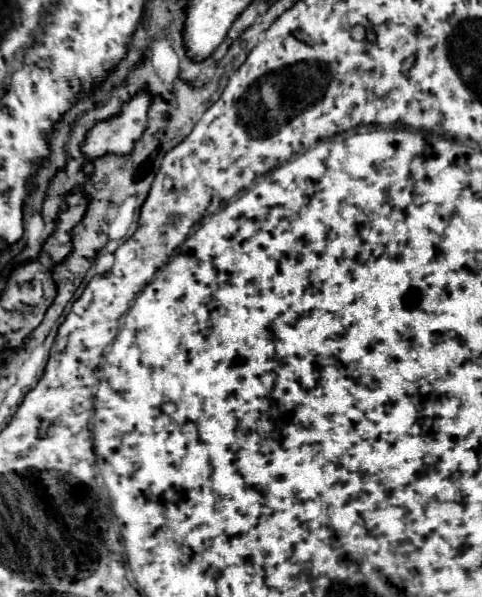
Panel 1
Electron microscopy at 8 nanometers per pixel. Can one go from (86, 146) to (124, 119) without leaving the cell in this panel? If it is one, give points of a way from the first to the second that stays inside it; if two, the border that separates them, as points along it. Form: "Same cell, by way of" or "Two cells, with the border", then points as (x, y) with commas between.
Same cell, by way of (100, 142)

